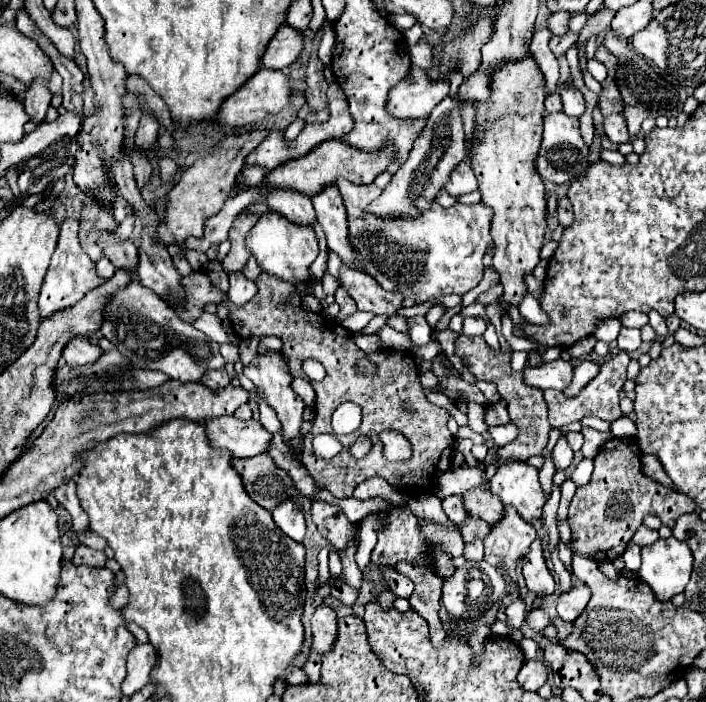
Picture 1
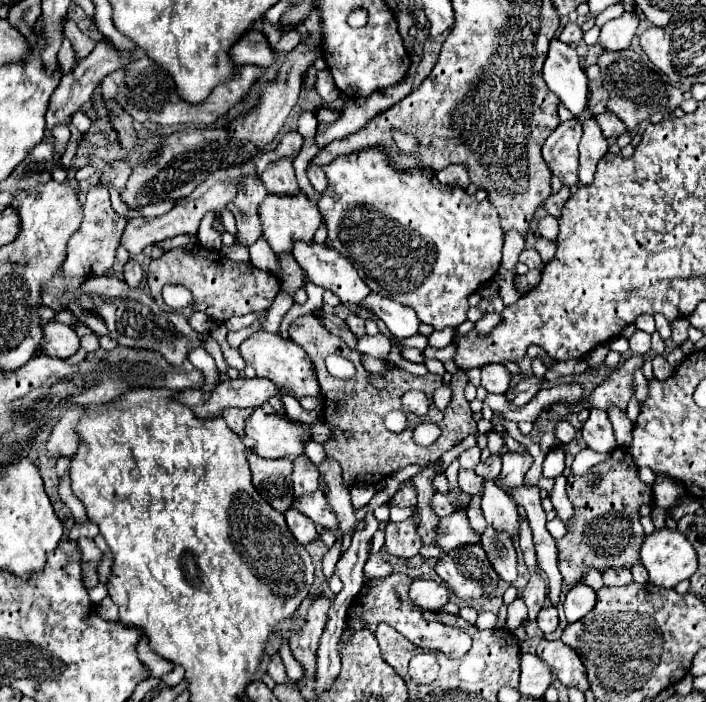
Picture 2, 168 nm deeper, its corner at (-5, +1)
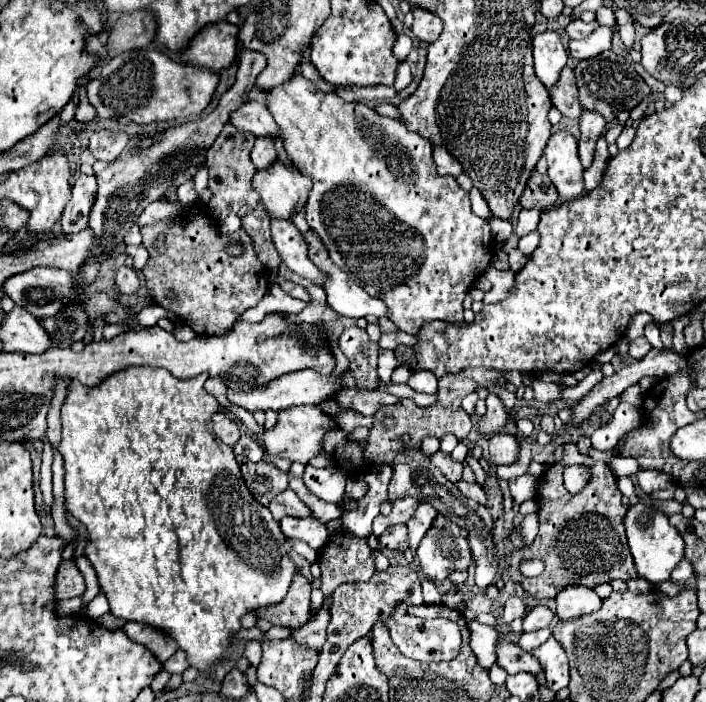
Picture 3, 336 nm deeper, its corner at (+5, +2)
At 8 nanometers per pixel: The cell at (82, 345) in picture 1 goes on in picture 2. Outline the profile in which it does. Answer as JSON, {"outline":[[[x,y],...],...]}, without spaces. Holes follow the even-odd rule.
{"outline":[[[60,322],[42,324],[42,352],[52,358],[70,358],[76,354],[80,346],[80,338],[76,332]]]}

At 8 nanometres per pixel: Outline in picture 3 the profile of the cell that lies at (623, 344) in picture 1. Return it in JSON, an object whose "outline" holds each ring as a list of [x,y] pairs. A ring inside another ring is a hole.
{"outline":[[[644,337],[632,339],[632,341],[628,343],[628,355],[630,355],[632,359],[642,359],[648,351],[650,351],[650,343],[646,343]]]}

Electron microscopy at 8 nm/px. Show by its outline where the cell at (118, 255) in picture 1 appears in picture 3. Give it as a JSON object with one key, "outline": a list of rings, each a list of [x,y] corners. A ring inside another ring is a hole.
{"outline":[[[122,265],[116,269],[116,287],[120,293],[126,293],[126,295],[134,293],[140,287],[140,279],[132,267]]]}

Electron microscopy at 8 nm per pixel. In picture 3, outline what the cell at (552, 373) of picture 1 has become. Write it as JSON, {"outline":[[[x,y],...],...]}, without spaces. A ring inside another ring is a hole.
{"outline":[[[490,393],[486,397],[486,407],[488,407],[486,415],[480,419],[480,433],[482,435],[488,435],[488,433],[502,429],[506,425],[506,419],[508,419],[506,417],[506,405],[498,395]]]}

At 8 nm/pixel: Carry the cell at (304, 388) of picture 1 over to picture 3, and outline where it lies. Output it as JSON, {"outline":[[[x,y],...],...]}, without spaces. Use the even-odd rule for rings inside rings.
{"outline":[[[298,405],[298,407],[288,407],[288,409],[278,411],[276,425],[272,429],[262,427],[264,433],[262,435],[252,433],[252,437],[262,447],[262,451],[266,451],[268,455],[276,455],[276,457],[282,457],[282,459],[288,459],[288,461],[298,461],[298,463],[306,465],[314,455],[318,455],[322,451],[322,447],[320,447],[322,437],[332,427],[336,427],[336,419],[328,417],[320,407]]]}

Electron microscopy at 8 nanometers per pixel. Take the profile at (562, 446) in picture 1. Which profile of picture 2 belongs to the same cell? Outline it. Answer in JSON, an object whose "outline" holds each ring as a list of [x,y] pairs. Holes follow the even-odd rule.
{"outline":[[[560,446],[550,450],[542,468],[544,468],[544,472],[542,472],[544,478],[556,478],[558,474],[562,474],[564,472],[564,450]]]}

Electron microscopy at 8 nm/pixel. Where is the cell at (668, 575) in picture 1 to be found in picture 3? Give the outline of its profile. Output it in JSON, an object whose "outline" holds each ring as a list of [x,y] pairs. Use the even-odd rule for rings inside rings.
{"outline":[[[642,501],[632,505],[626,513],[624,519],[624,527],[626,527],[626,535],[628,535],[628,545],[630,545],[630,553],[634,557],[638,575],[642,579],[646,579],[652,585],[660,585],[662,581],[670,579],[672,569],[682,561],[684,557],[684,543],[682,537],[678,535],[678,531],[674,531],[674,527],[668,523],[668,517],[654,511],[652,507],[644,505]]]}

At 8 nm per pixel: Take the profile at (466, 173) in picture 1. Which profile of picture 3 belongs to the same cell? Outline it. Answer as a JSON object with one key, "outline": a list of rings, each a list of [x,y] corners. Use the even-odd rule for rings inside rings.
{"outline":[[[434,149],[434,163],[438,169],[438,175],[452,175],[458,177],[462,173],[462,165],[456,157],[452,157],[446,149]]]}

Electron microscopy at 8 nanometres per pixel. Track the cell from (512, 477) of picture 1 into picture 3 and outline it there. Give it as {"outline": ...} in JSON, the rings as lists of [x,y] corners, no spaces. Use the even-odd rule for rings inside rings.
{"outline":[[[498,433],[490,439],[490,465],[512,465],[518,459],[518,441],[514,435]]]}

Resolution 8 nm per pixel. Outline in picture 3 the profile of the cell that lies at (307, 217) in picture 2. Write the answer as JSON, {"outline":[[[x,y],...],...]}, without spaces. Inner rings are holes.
{"outline":[[[276,161],[270,171],[256,171],[252,187],[260,195],[262,209],[272,219],[292,219],[294,213],[304,209],[312,183],[300,171],[290,171]]]}

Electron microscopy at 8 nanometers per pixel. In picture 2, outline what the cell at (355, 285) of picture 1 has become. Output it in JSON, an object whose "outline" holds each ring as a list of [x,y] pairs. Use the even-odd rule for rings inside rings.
{"outline":[[[298,240],[296,244],[292,244],[292,256],[300,264],[300,268],[306,272],[306,276],[308,276],[310,282],[314,282],[316,286],[322,286],[324,290],[332,290],[342,302],[358,304],[370,292],[368,286],[358,276],[358,272],[354,270],[354,266],[344,256],[340,256],[340,252],[336,252],[334,248],[330,248],[328,244],[318,244],[318,242],[304,244],[304,242]]]}

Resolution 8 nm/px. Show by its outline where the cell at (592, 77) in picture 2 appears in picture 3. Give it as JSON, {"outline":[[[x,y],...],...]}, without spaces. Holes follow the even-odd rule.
{"outline":[[[564,67],[562,71],[562,81],[558,81],[558,87],[554,87],[554,91],[550,91],[552,95],[552,105],[558,107],[562,111],[562,115],[578,121],[584,107],[578,101],[578,87],[576,87],[576,77],[574,77],[574,69]]]}

